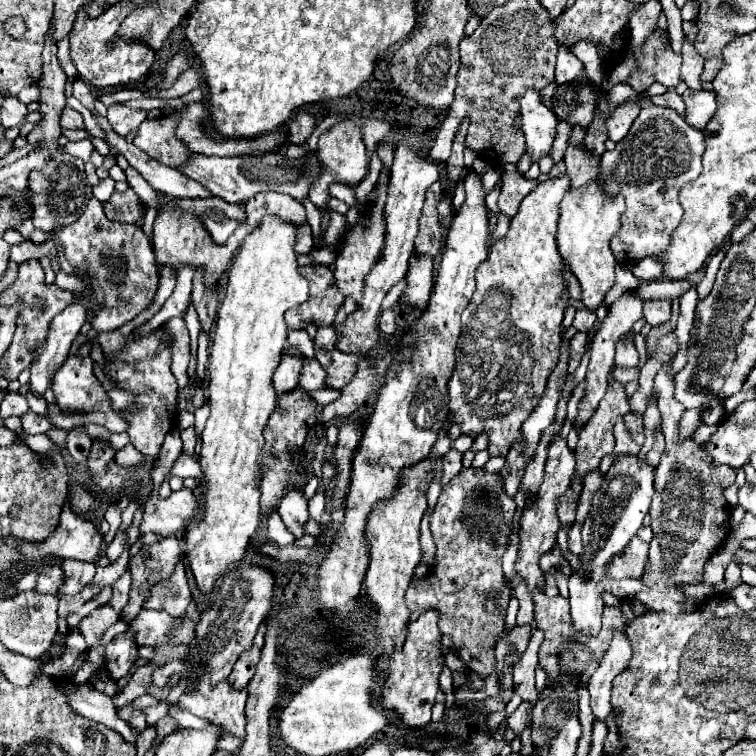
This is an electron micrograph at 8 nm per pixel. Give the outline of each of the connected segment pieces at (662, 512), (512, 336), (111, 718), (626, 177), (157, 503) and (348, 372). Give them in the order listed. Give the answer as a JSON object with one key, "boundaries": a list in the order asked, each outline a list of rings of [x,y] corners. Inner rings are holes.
{"boundaries":[[[[674,358],[662,364],[654,378],[656,404],[662,414],[662,434],[666,438],[666,452],[660,466],[656,468],[654,496],[650,506],[652,532],[654,540],[650,542],[648,566],[644,570],[644,582],[650,586],[648,592],[642,592],[638,598],[646,608],[658,612],[680,614],[680,602],[684,594],[676,588],[678,584],[698,584],[702,580],[704,564],[708,558],[718,552],[724,544],[724,538],[730,532],[730,510],[726,506],[722,490],[730,486],[736,478],[736,470],[728,466],[714,466],[712,456],[706,452],[704,444],[696,444],[692,436],[680,440],[680,418],[684,406],[674,398],[674,378],[670,372]]],[[[562,174],[558,178],[540,182],[522,200],[518,214],[510,222],[508,234],[490,248],[488,260],[478,266],[478,288],[462,314],[462,334],[456,350],[456,366],[448,384],[448,406],[450,412],[454,412],[454,422],[460,424],[462,434],[480,434],[484,430],[490,430],[490,456],[506,456],[514,440],[520,438],[522,422],[540,404],[548,376],[558,364],[562,344],[562,320],[570,300],[568,284],[562,274],[570,272],[570,268],[558,250],[556,226],[560,218],[560,200],[564,198],[564,194],[568,194],[570,186],[572,182],[568,174]]],[[[88,690],[88,692],[74,692],[70,696],[72,700],[72,708],[76,714],[100,722],[116,732],[120,732],[124,736],[124,740],[128,740],[130,744],[136,744],[138,740],[138,732],[122,718],[118,718],[118,708],[114,706],[114,698],[106,696],[98,690]]],[[[649,97],[643,98],[641,109],[628,136],[616,144],[616,150],[602,154],[600,178],[606,192],[626,198],[622,230],[612,238],[612,252],[618,262],[638,262],[646,256],[656,256],[670,246],[672,232],[682,218],[678,194],[684,184],[690,184],[700,176],[706,148],[704,132],[690,126],[682,114],[672,114],[672,108],[652,104]],[[670,116],[678,116],[678,132],[670,126]]],[[[188,488],[172,492],[172,496],[166,500],[160,500],[154,490],[144,502],[144,518],[140,530],[156,532],[160,536],[174,536],[196,520],[200,508],[202,504]]],[[[340,350],[332,352],[332,364],[326,368],[328,372],[328,386],[330,388],[342,388],[356,376],[356,364],[358,354],[346,354]]]]}

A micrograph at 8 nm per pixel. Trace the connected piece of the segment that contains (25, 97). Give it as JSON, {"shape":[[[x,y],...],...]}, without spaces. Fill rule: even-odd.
{"shape":[[[34,84],[34,86],[28,86],[24,88],[18,96],[16,96],[22,104],[30,104],[30,102],[36,102],[40,98],[40,88]]]}

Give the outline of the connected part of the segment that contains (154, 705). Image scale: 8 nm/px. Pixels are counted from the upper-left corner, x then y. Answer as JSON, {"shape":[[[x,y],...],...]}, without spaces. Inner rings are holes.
{"shape":[[[145,694],[139,698],[136,698],[134,701],[137,701],[137,708],[139,709],[139,702],[144,704],[143,710],[146,712],[146,726],[155,725],[161,717],[167,715],[168,705],[165,702],[160,701],[155,697]]]}

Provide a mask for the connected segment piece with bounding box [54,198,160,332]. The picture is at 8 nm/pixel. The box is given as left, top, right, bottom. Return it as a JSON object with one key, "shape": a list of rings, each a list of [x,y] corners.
{"shape":[[[92,198],[86,212],[70,226],[56,230],[54,236],[64,244],[66,258],[78,270],[78,276],[84,278],[94,292],[94,300],[82,294],[84,300],[88,300],[88,318],[94,330],[116,330],[150,306],[160,274],[154,264],[152,242],[140,226],[108,220],[102,204]]]}

